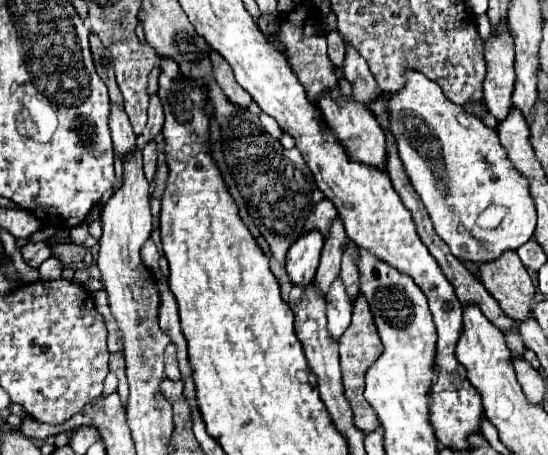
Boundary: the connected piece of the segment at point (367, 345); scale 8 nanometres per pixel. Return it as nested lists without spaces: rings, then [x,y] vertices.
[[[360,295],[354,301],[352,323],[350,323],[350,327],[346,329],[346,333],[340,339],[340,365],[342,365],[342,383],[344,383],[344,389],[346,389],[346,399],[350,401],[350,407],[354,411],[354,425],[364,433],[376,431],[380,427],[376,411],[364,399],[364,375],[366,375],[368,367],[378,359],[378,355],[382,355],[382,341],[378,337],[378,331],[376,331],[372,313],[368,309],[368,303]]]

